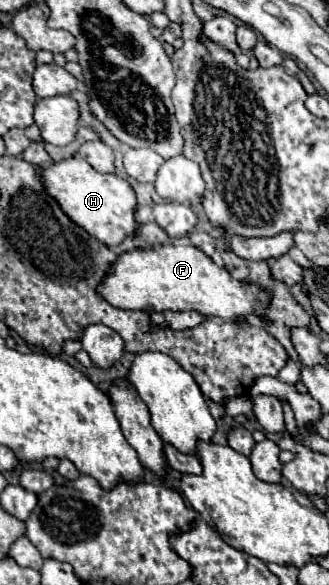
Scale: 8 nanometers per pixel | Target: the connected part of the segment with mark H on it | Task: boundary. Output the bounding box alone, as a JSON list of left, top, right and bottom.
[42,157,138,247]

